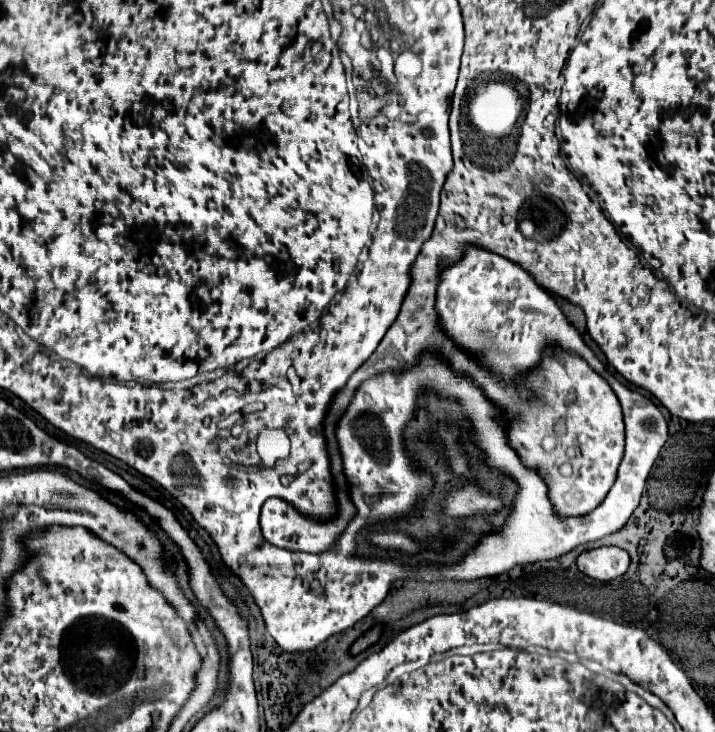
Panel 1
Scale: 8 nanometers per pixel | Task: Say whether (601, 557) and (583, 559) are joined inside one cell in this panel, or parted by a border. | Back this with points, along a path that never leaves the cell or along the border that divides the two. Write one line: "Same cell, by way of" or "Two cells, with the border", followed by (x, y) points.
Same cell, by way of (594, 566)

